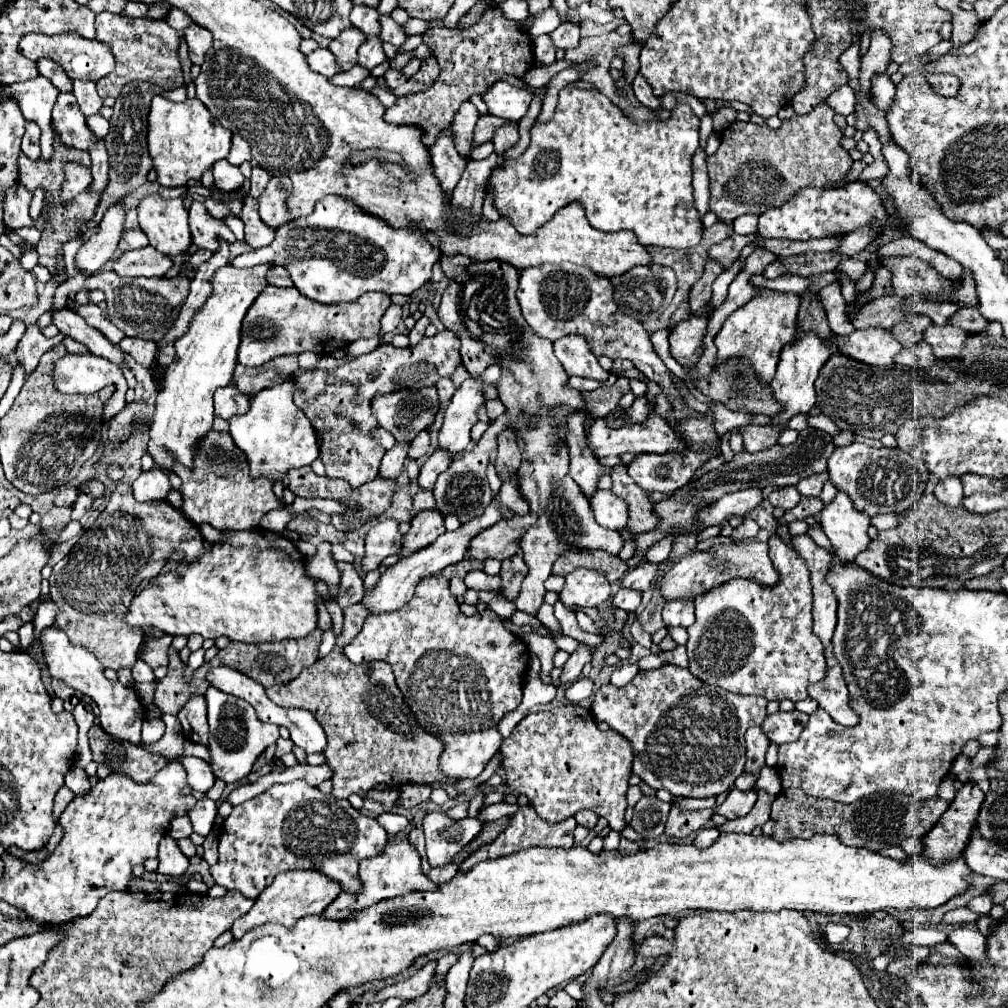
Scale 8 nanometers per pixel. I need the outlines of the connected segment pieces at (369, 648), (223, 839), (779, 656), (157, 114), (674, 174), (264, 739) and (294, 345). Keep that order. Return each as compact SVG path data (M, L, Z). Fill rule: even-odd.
M441 574L419 580L415 596L403 608L391 614L369 614L363 630L345 648L345 656L353 664L361 664L365 660L383 660L393 666L397 686L407 704L413 706L419 724L431 730L431 734L439 734L447 744L441 756L441 770L457 780L477 778L489 760L499 752L503 742L499 734L499 722L505 714L513 712L521 704L521 684L529 666L527 646L503 626L501 618L489 608L481 608L475 616L465 616L449 590L449 580Z
M303 780L273 784L263 794L235 806L231 816L223 822L223 830L219 836L219 862L211 866L211 876L219 886L237 890L247 898L257 898L279 872L287 870L317 870L337 882L343 892L359 892L359 862L363 858L379 854L387 838L389 836L379 826L379 822L355 810L349 800L339 800L331 794L323 794L319 792L319 788L313 788Z
M777 534L769 538L769 558L779 574L777 586L737 578L695 598L697 620L687 628L689 640L685 644L689 672L727 692L799 702L807 698L807 686L827 674L823 644L811 630L809 568Z
M153 96L147 144L153 168L159 176L157 182L161 186L185 186L191 178L199 180L201 174L213 166L213 162L229 154L231 130L219 126L219 122L215 122L211 112L197 98L177 104L163 96Z
M567 84L561 92L559 92L559 104L555 108L555 114L549 122L537 122L531 126L531 144L529 148L517 156L517 158L501 158L501 162L495 166L495 170L489 176L487 188L493 190L491 198L493 198L493 206L501 216L507 216L509 222L515 226L515 230L519 230L519 234L533 234L539 226L543 226L547 220L553 218L553 214L557 210L561 210L563 206L571 204L571 202L579 202L583 204L585 216L589 220L589 224L601 232L619 232L619 230L631 230L637 236L637 242L641 246L661 246L661 248L693 248L699 244L701 240L701 220L697 218L697 210L693 206L693 186L691 186L691 158L695 154L695 150L699 148L699 118L693 114L693 110L687 104L679 104L673 112L671 118L661 122L661 120L653 120L653 122L633 122L631 118L627 118L607 96L603 96L601 92L593 90L579 90L573 84Z
M209 686L205 696L207 696L207 708L209 708L209 754L211 754L209 764L211 764L211 770L213 770L215 778L219 778L227 784L229 782L237 784L251 772L257 756L269 744L277 742L279 726L261 722L257 718L255 710L247 702L243 702L241 698L223 694L221 690L215 690L213 686Z
M267 286L259 298L255 298L251 310L247 310L243 318L237 362L243 366L261 366L277 356L303 354L307 350L327 356L337 348L345 348L353 340L377 336L379 322L389 304L391 302L387 294L365 294L355 304L319 306L317 302L303 298L293 286Z

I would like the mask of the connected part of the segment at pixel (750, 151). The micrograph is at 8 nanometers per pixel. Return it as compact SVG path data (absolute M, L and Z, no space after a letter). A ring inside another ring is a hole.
M823 102L819 104L811 114L807 116L793 116L789 122L783 122L783 126L779 130L769 130L767 126L757 126L753 122L733 122L727 130L721 132L721 144L717 148L717 152L713 156L707 156L707 168L709 168L709 208L719 216L719 220L725 222L733 222L735 218L739 218L741 214L763 214L763 210L769 210L771 206L781 206L781 202L787 202L787 198L791 198L791 194L795 194L795 190L801 190L805 186L817 186L817 188L825 188L827 182L843 182L847 170L851 168L853 160L849 158L847 150L841 148L841 138L843 132L837 128L837 124L833 122L833 110Z

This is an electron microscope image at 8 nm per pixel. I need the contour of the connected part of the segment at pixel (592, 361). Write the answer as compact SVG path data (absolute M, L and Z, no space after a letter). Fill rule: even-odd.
M579 336L561 338L559 342L555 342L555 356L569 376L593 378L597 382L605 382L609 376L609 372L599 366L591 350L587 350L587 342L583 342L583 338Z

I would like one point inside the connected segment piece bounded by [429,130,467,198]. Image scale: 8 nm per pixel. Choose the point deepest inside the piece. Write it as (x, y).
(448, 166)

